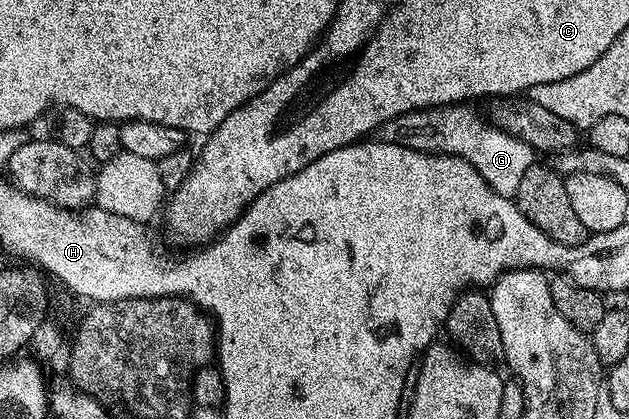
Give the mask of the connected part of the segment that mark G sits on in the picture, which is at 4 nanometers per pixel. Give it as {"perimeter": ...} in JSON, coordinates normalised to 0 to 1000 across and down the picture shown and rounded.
{"perimeter":[[[711,253],[711,327],[701,334],[701,351],[706,365],[731,372],[750,391],[785,458],[808,473],[817,470],[841,389],[841,346],[833,334],[812,325],[792,294],[781,289],[779,296],[771,279],[760,277],[749,253]]]}

